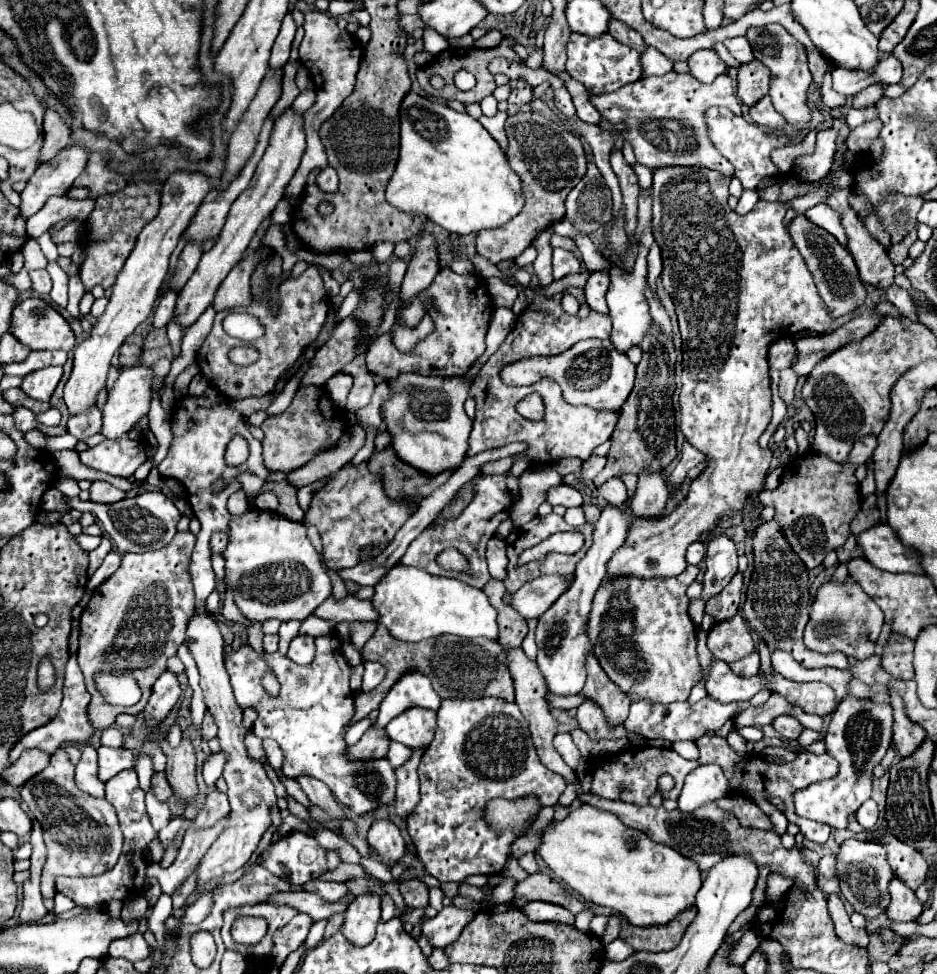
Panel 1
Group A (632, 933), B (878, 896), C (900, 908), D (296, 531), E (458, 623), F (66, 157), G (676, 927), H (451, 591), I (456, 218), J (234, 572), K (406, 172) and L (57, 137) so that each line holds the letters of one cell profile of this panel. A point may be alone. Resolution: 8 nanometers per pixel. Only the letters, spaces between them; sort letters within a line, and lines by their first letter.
A G
B
C
D J
E H
F
I K
L

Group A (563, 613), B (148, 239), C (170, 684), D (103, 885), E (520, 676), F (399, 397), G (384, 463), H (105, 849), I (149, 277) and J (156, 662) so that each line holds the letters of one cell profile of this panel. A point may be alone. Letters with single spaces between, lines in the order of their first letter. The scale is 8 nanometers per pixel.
A
B I
C
D
E
F
G
H
J

